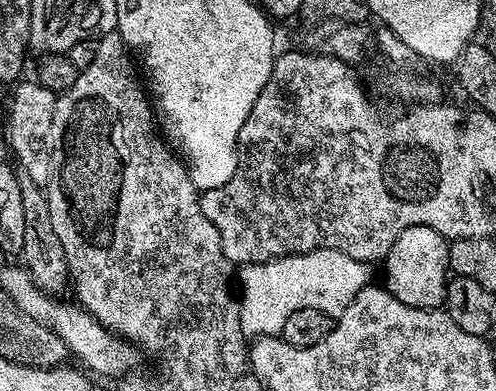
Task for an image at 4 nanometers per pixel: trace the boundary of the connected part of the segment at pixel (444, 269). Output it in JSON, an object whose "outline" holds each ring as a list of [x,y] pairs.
{"outline":[[[408,226],[386,255],[386,280],[384,287],[406,306],[417,308],[442,308],[446,302],[446,285],[450,272],[450,245],[446,237],[435,228]]]}

